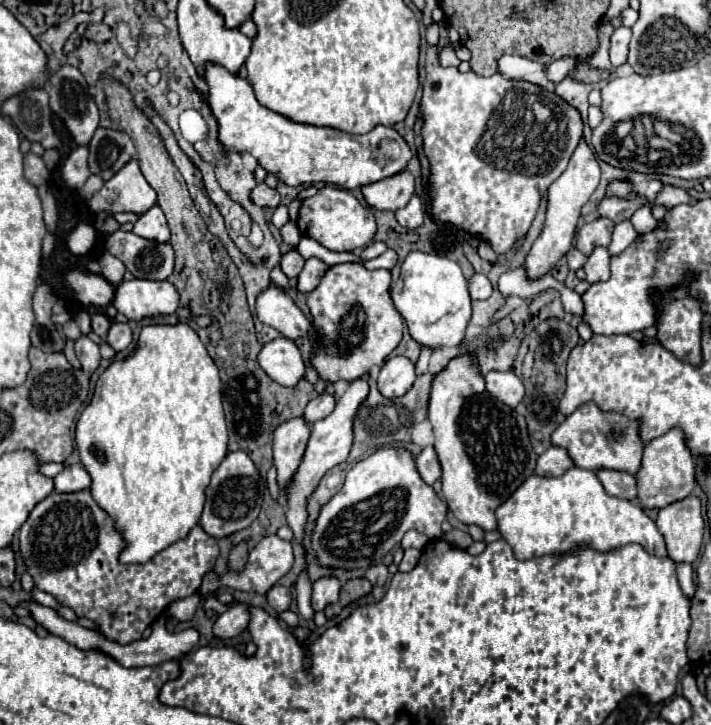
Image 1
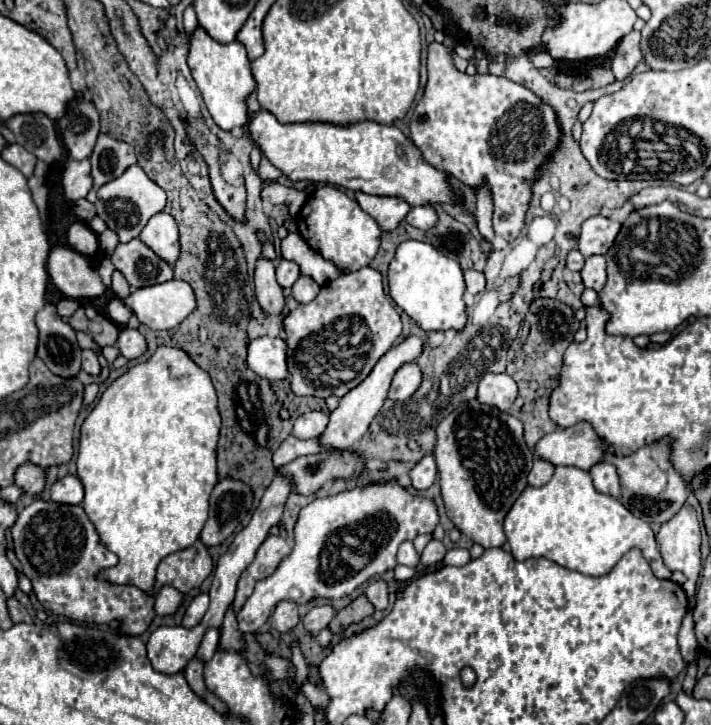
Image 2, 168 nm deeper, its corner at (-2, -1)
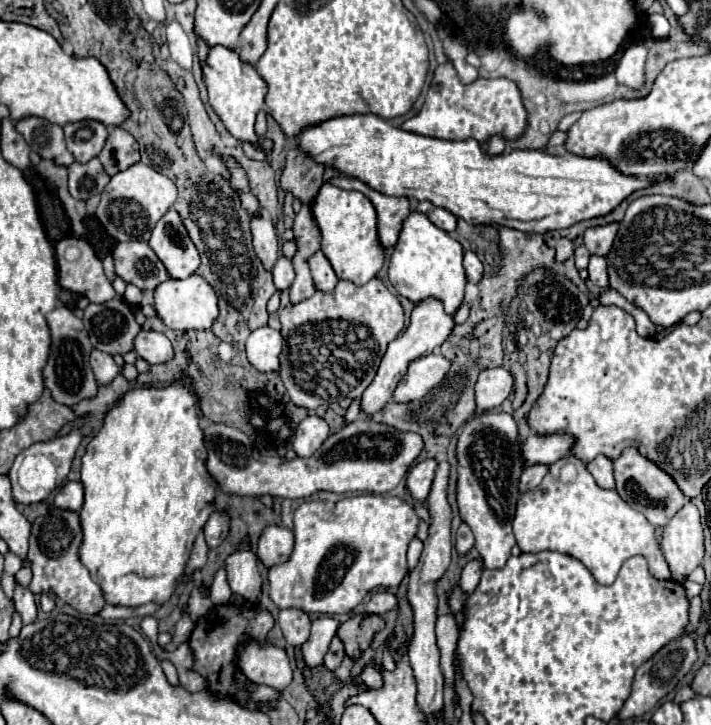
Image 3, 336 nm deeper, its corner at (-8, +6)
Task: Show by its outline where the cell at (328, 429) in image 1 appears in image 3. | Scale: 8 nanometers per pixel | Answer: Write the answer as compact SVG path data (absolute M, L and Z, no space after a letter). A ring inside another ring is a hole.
M430 299L430 301L418 303L416 309L412 311L408 329L404 329L404 331L388 345L388 349L386 349L386 353L384 353L384 357L382 357L382 363L380 363L380 367L378 367L378 373L376 373L374 381L372 381L372 383L366 387L366 391L362 393L362 397L360 397L360 411L362 411L368 419L376 417L376 415L384 409L384 405L392 399L394 389L396 389L398 381L402 379L402 375L406 373L408 365L410 365L414 359L424 357L424 355L430 355L436 347L440 347L440 345L446 341L446 337L450 335L452 327L454 327L452 315L448 315L448 313L444 311L444 307L442 307L442 303L440 303L438 299Z

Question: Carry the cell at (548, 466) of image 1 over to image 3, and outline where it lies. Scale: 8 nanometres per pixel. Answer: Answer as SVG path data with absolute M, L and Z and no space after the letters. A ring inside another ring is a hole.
M536 463L536 465L528 465L526 469L524 469L524 473L522 473L522 491L530 491L530 489L536 489L540 483L542 483L542 479L544 479L544 475L548 473L548 465L542 465L542 463Z

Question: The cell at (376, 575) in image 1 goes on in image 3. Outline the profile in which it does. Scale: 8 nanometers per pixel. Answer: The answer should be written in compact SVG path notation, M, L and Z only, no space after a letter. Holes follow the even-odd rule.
M382 589L382 591L378 591L378 593L374 593L370 597L370 601L366 603L366 613L378 613L378 615L382 615L382 613L394 609L396 603L398 603L396 597L390 591Z

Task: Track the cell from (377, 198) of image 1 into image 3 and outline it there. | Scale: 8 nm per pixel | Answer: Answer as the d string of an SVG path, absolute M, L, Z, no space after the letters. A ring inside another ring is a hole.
M338 177L338 179L330 179L330 183L342 187L342 189L354 189L354 191L362 191L372 205L376 207L378 213L378 239L382 247L392 247L398 241L398 235L402 231L402 223L404 219L410 215L412 207L408 197L392 197L392 195L384 195L374 191L372 187L368 187L366 183L362 183L360 179L352 179L352 177Z

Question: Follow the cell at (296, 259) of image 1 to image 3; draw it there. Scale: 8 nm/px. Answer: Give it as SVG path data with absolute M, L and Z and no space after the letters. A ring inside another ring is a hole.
M280 257L280 259L276 261L274 269L272 269L272 277L274 277L276 289L280 289L280 291L282 291L282 289L288 289L288 287L292 285L294 277L296 277L292 261L286 259L286 257Z

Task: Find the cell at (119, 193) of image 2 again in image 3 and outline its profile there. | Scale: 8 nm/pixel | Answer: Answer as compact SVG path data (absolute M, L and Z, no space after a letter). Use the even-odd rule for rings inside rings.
M136 163L126 171L116 173L102 191L96 217L116 241L148 241L158 219L174 205L176 185L150 165Z

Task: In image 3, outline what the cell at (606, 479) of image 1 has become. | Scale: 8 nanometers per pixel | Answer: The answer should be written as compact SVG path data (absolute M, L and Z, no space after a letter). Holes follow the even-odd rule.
M598 455L594 461L590 461L588 469L590 469L590 473L594 475L594 479L600 487L604 487L604 489L614 489L616 487L614 463L606 455Z

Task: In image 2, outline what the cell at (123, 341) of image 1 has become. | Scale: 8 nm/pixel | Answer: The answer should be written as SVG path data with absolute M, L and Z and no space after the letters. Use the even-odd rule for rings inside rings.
M124 328L120 332L120 336L118 336L116 346L120 348L120 352L122 352L124 358L134 360L134 358L140 358L146 352L146 338L138 330Z

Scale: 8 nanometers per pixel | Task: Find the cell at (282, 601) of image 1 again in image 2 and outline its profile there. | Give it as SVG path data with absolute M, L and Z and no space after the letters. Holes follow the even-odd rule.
M280 602L272 614L272 628L278 630L280 634L290 632L296 624L300 622L298 614L298 604L294 602Z

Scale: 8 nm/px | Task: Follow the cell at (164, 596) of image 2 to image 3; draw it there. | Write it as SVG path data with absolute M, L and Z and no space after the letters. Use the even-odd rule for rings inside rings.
M200 531L198 537L196 537L196 543L194 543L194 549L192 549L192 555L190 555L190 561L184 569L184 577L190 577L196 569L202 569L208 561L208 545L206 545L206 539L204 539L204 533Z

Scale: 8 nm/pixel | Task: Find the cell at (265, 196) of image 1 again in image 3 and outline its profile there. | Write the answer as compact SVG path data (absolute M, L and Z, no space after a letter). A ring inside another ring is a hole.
M292 145L286 157L286 167L280 177L280 187L292 193L296 199L300 199L302 205L306 205L318 195L324 183L322 173L324 173L322 165L314 163L306 153Z

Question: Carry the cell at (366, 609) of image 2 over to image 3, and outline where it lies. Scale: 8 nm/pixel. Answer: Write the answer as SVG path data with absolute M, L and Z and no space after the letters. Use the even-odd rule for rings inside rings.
M356 613L346 623L338 627L338 637L342 639L346 653L354 659L370 645L376 631L384 627L384 619L374 613Z

